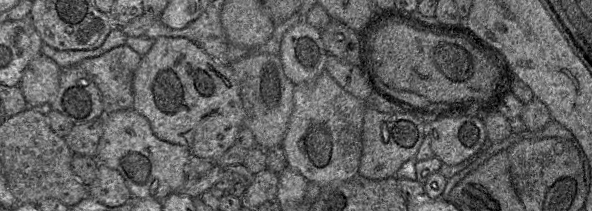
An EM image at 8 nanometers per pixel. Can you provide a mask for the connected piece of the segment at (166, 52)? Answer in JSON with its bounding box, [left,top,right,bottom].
[133,37,244,162]

